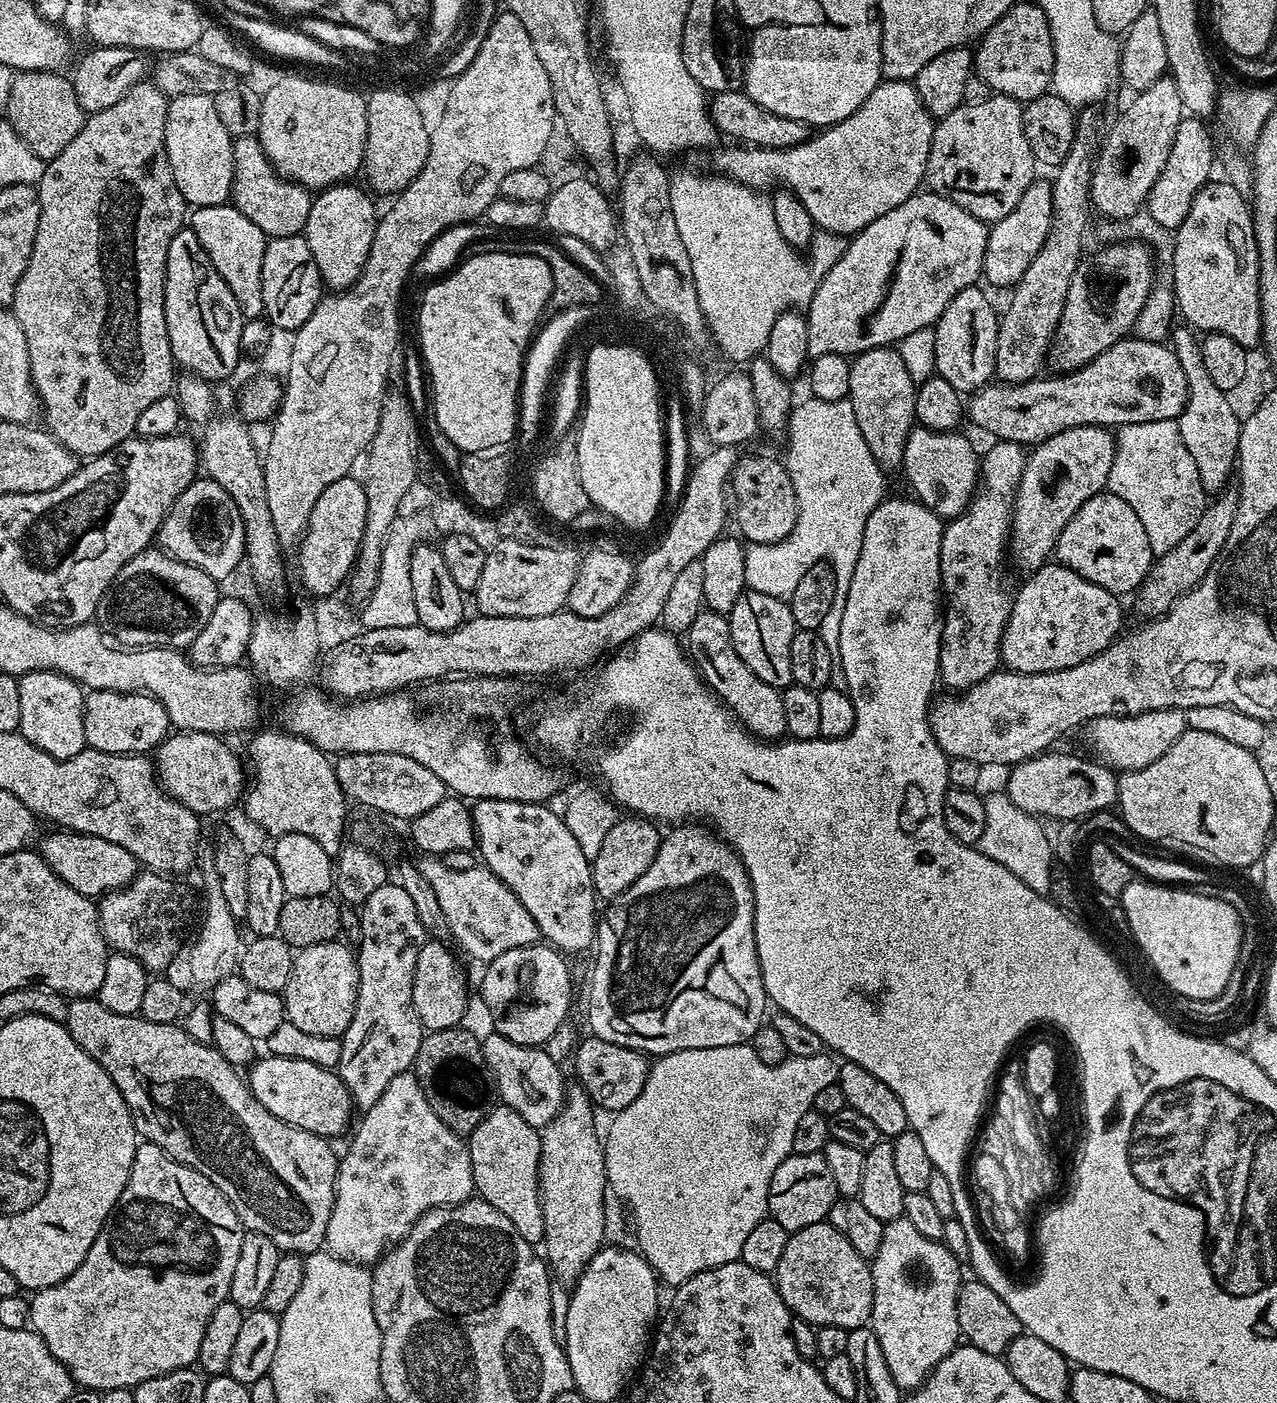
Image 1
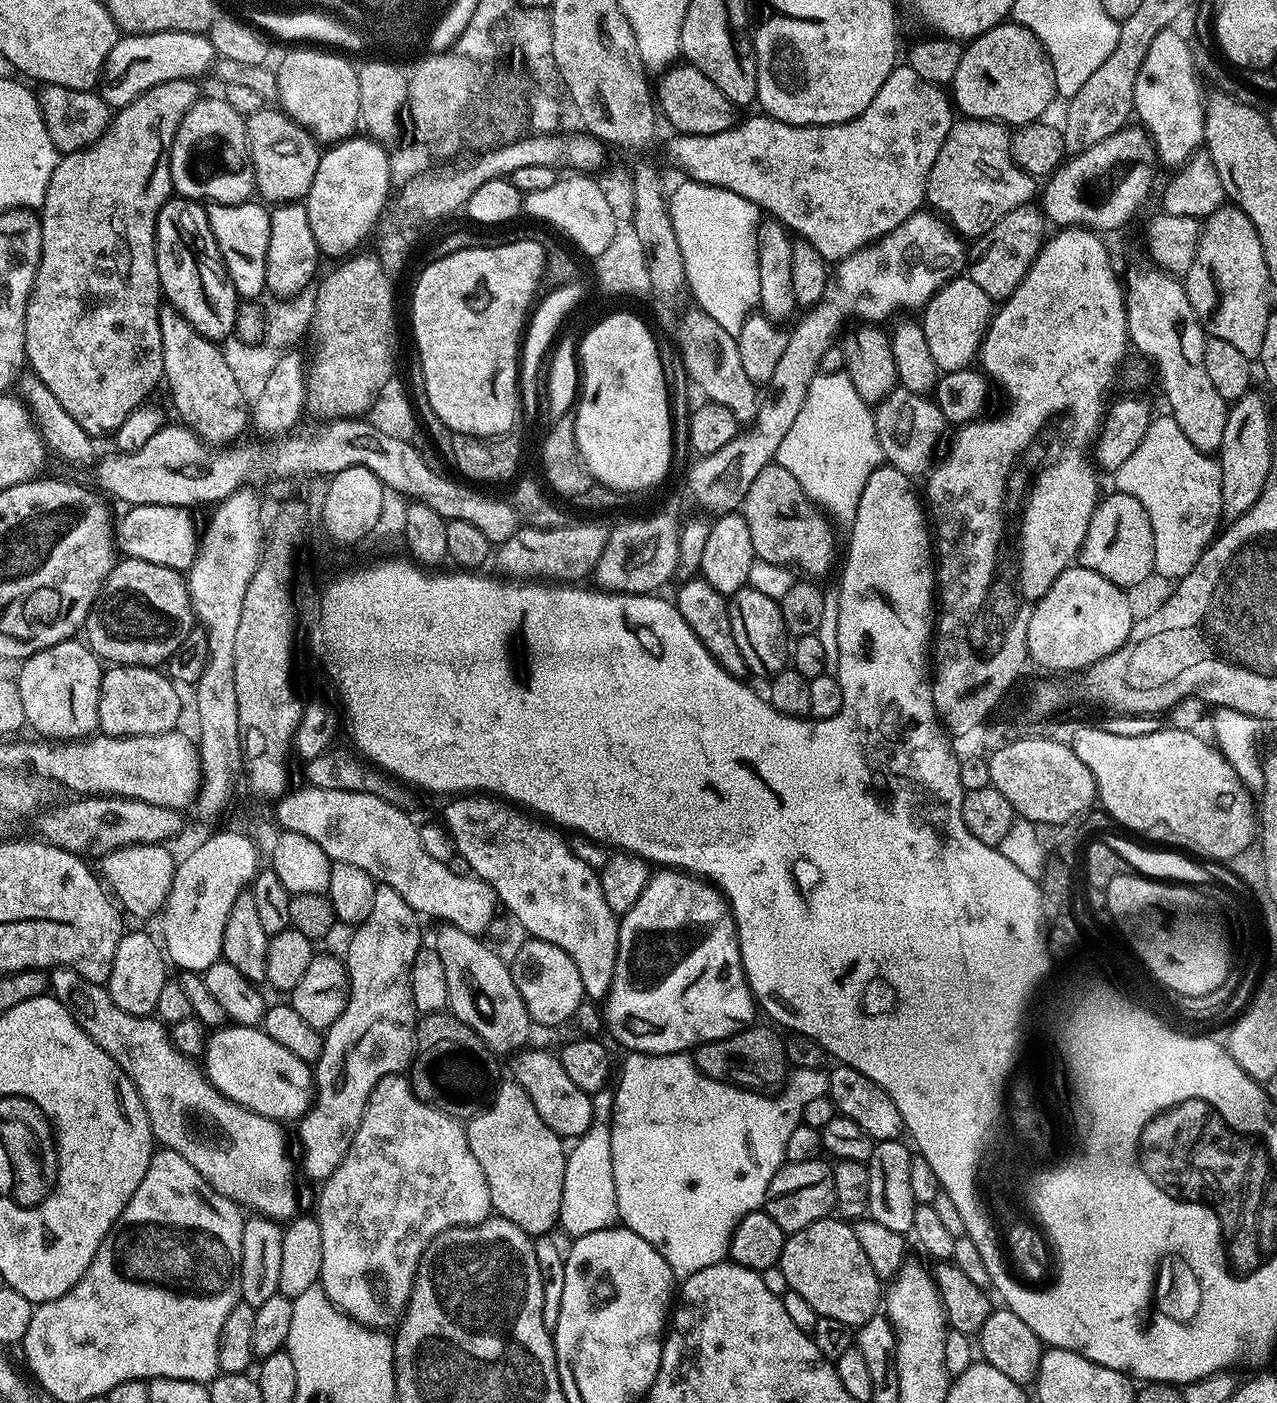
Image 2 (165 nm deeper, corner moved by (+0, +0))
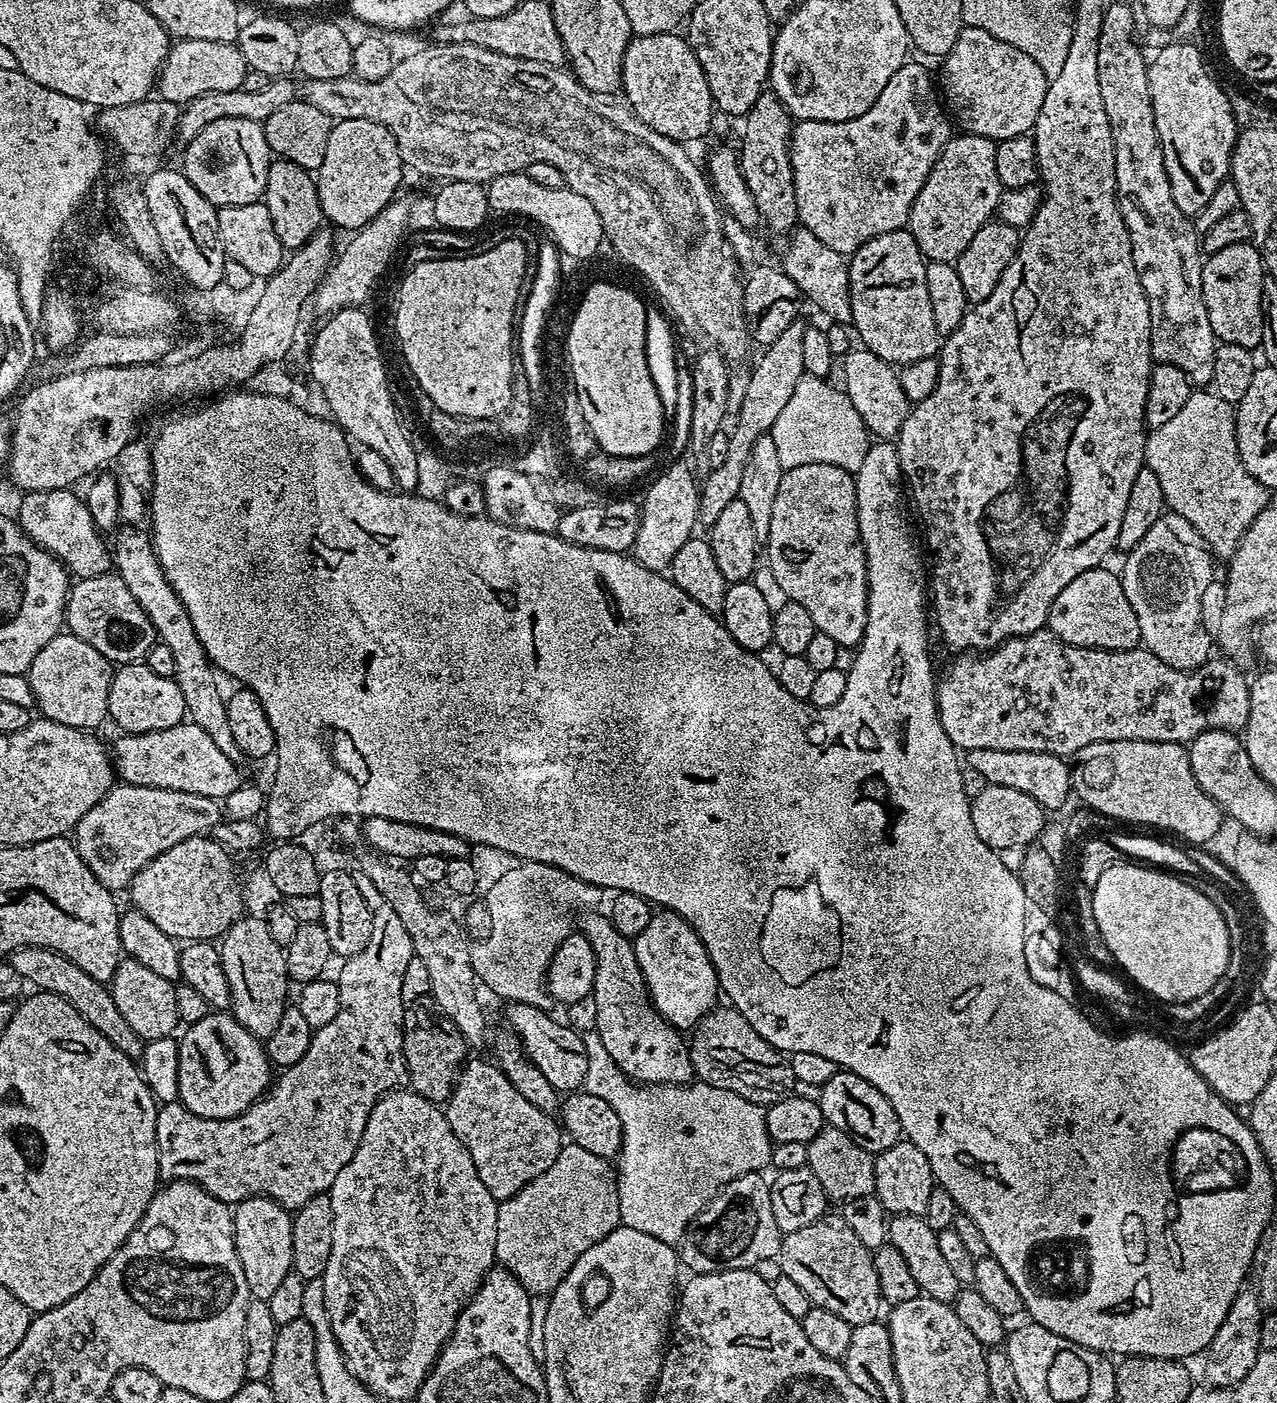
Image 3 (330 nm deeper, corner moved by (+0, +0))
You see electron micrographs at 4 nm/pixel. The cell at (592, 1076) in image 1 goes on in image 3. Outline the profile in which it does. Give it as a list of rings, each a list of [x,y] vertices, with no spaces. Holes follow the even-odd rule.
[[[515,1002],[507,1005],[504,1016],[509,1020],[511,1031],[519,1037],[523,1050],[534,1066],[542,1070],[543,1076],[550,1085],[561,1094],[571,1094],[581,1091],[586,1078],[586,1046],[584,1037],[578,1031],[559,1024],[545,1009],[536,1007],[535,1004],[517,1004]]]

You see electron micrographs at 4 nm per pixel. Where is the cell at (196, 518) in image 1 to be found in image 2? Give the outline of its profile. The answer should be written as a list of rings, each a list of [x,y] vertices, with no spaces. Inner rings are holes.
[[[138,504],[127,509],[128,512],[114,524],[114,544],[125,557],[154,562],[158,566],[173,568],[183,573],[194,562],[198,547],[198,528],[192,521],[193,513],[178,506],[158,506],[157,504]]]

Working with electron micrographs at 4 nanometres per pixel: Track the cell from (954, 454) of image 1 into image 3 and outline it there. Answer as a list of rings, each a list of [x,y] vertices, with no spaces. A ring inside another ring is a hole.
[[[863,346],[853,347],[852,351],[842,358],[842,364],[843,391],[848,393],[850,402],[854,402],[854,410],[858,410],[858,418],[862,418],[869,433],[884,442],[899,436],[900,427],[906,422],[910,411],[910,402],[906,398],[906,390],[902,390],[899,371]]]

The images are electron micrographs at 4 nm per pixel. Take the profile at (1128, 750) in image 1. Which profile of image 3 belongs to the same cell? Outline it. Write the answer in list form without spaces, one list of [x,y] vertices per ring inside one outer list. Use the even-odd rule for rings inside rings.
[[[1165,511],[1163,516],[1146,530],[1142,542],[1134,546],[1131,552],[1123,557],[1124,572],[1119,573],[1122,586],[1126,590],[1126,598],[1130,598],[1130,606],[1134,606],[1134,615],[1138,618],[1140,631],[1140,644],[1148,648],[1166,666],[1174,666],[1183,672],[1190,672],[1194,668],[1201,668],[1213,655],[1214,636],[1204,629],[1204,616],[1200,607],[1204,604],[1204,591],[1212,580],[1213,553],[1210,551],[1203,538],[1194,530],[1186,518],[1182,518],[1174,511]]]

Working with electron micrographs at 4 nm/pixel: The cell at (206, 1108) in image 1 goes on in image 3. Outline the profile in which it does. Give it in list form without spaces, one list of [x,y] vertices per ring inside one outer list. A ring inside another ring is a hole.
[[[27,946],[17,948],[15,952],[11,953],[10,963],[14,966],[14,970],[18,970],[18,974],[22,974],[25,982],[31,987],[33,984],[33,989],[52,992],[56,996],[61,996],[66,1002],[70,1002],[70,1006],[74,1006],[74,1010],[78,1010],[78,1014],[82,1014],[82,1018],[86,1018],[86,1022],[90,1022],[90,1026],[94,1026],[94,1030],[98,1030],[98,1034],[102,1034],[114,1046],[118,1046],[118,1050],[122,1050],[122,1054],[133,1058],[139,1057],[142,1047],[140,1036],[134,1034],[134,1030],[130,1030],[126,1018],[122,1018],[122,1014],[118,1014],[111,991],[94,978],[90,978],[90,974],[86,974],[86,970],[82,970],[82,966],[70,962],[70,958],[66,958],[60,952],[49,948]]]

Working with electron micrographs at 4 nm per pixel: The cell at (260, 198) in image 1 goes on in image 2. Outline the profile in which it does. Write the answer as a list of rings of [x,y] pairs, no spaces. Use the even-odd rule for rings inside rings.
[[[276,106],[259,108],[246,118],[246,123],[248,145],[256,175],[256,192],[264,195],[265,201],[303,201],[314,182],[314,174],[318,170],[318,162],[322,155],[322,148],[316,137]]]

